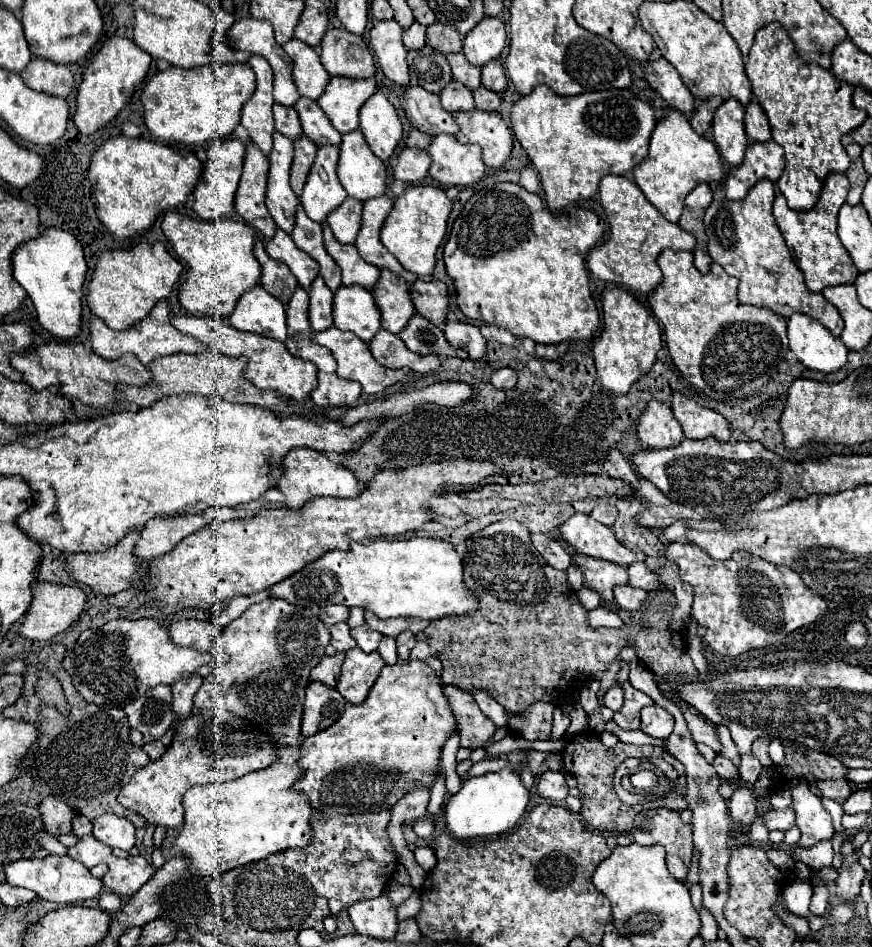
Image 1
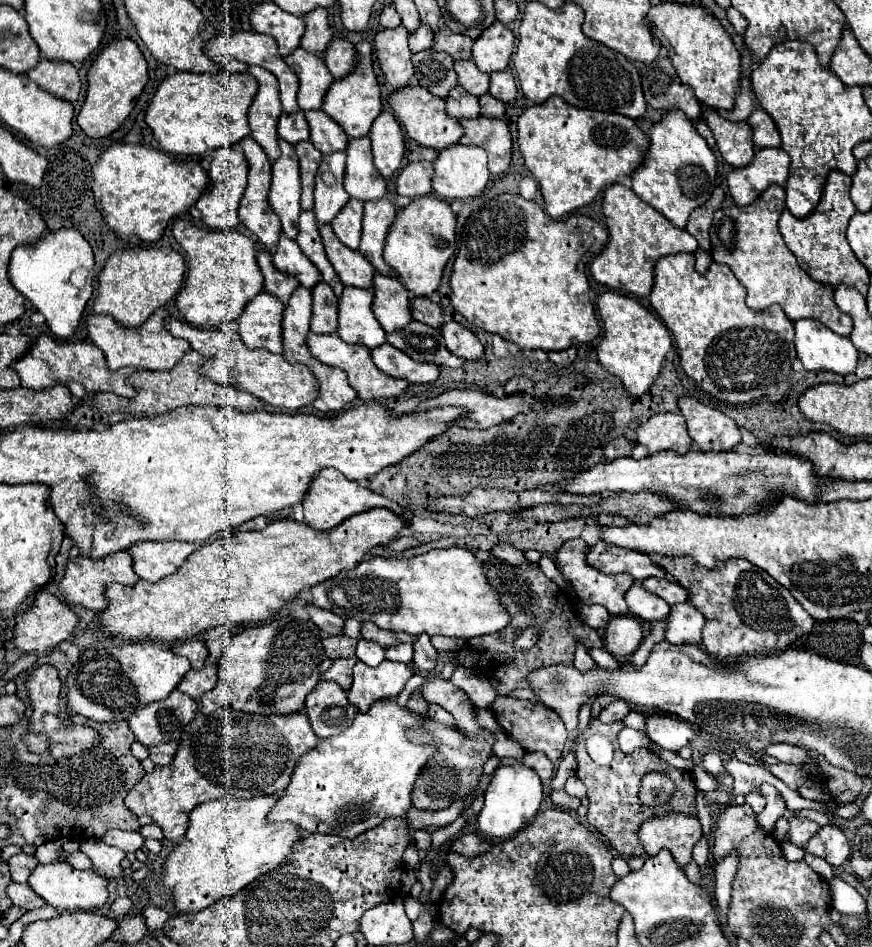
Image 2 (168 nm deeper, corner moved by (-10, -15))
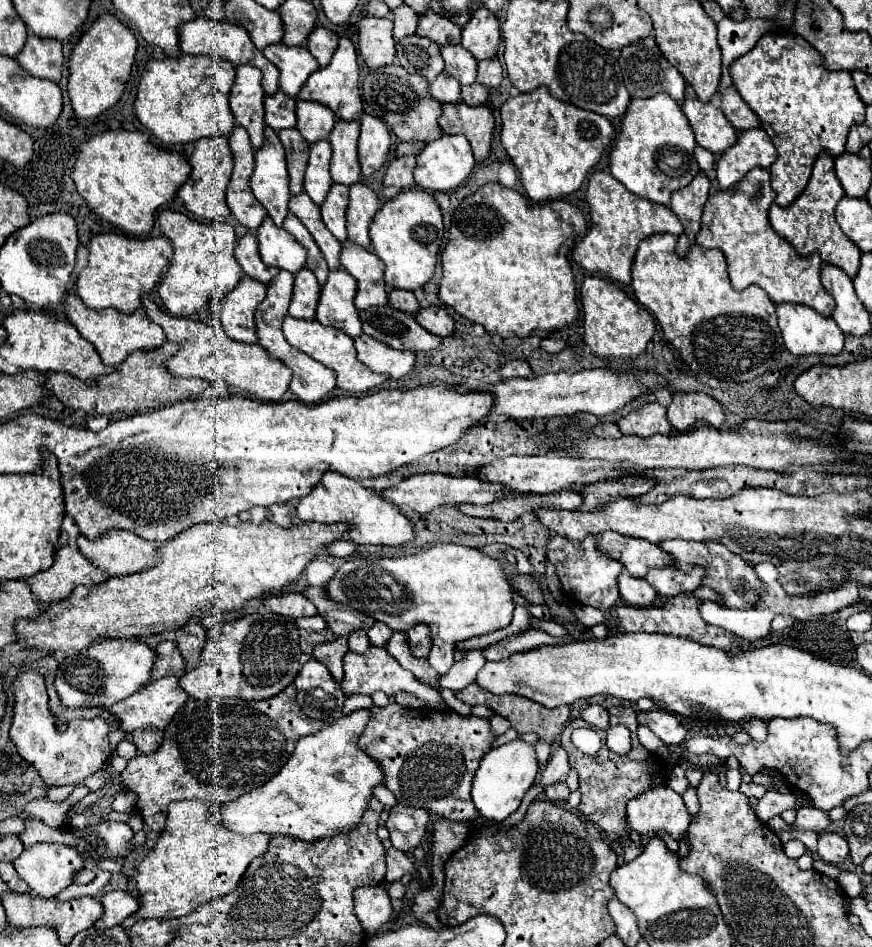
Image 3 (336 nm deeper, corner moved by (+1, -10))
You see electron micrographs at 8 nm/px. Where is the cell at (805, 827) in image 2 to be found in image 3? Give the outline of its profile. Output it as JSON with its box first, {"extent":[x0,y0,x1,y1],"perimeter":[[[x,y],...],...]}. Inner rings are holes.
{"extent":[789,807,831,833],"perimeter":[[[799,807],[797,809],[797,819],[793,825],[789,825],[791,831],[815,831],[815,833],[823,833],[827,827],[831,825],[829,817],[825,811],[815,809],[815,807]]]}

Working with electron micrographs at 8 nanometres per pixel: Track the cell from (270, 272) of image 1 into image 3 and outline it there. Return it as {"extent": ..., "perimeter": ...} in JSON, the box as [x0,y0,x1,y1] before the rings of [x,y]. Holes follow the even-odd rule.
{"extent":[235,233,279,285],"perimeter":[[[247,233],[245,237],[241,237],[237,241],[235,247],[235,259],[239,261],[241,269],[245,271],[247,277],[261,281],[263,285],[271,283],[271,279],[275,279],[275,275],[279,275],[279,269],[275,267],[267,267],[261,257],[259,257],[259,247],[257,247],[257,239],[253,233]]]}

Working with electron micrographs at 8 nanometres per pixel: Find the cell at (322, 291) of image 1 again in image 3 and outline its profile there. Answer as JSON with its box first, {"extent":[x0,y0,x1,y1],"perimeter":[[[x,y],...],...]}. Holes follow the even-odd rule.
{"extent":[289,269,319,319],"perimeter":[[[301,269],[295,275],[295,287],[293,287],[293,299],[289,305],[289,315],[295,319],[315,319],[317,303],[319,303],[319,283],[315,275],[309,269]]]}

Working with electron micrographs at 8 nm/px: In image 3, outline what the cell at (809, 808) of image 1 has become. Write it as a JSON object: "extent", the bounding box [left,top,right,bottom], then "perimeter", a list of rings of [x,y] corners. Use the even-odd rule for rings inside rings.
{"extent":[817,833,849,863],"perimeter":[[[819,833],[817,843],[817,857],[825,863],[843,863],[849,855],[847,841],[837,833]]]}

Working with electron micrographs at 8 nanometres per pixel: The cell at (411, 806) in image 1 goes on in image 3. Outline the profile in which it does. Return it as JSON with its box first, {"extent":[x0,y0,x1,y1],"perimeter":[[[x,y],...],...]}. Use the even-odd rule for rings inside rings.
{"extent":[359,703,495,821],"perimeter":[[[389,703],[385,707],[371,707],[371,721],[359,739],[359,747],[381,763],[385,771],[385,787],[393,791],[401,805],[419,807],[449,821],[471,821],[477,817],[477,809],[471,801],[471,783],[481,757],[491,749],[493,741],[495,735],[491,733],[489,719],[475,715],[463,717],[455,711],[409,709],[399,703]]]}

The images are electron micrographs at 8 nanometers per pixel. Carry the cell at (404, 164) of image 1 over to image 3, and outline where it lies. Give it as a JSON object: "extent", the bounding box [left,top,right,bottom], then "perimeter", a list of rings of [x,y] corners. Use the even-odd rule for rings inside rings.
{"extent":[383,155,415,189],"perimeter":[[[415,155],[397,157],[389,163],[383,183],[385,185],[395,185],[399,189],[411,189],[415,185],[413,169],[415,169]]]}

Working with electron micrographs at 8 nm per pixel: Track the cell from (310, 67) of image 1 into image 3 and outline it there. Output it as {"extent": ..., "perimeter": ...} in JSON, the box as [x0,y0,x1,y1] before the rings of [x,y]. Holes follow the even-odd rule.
{"extent":[263,43,319,99],"perimeter":[[[275,43],[275,45],[265,47],[263,55],[281,73],[281,77],[279,77],[279,89],[285,95],[291,95],[293,99],[297,99],[297,95],[299,95],[301,87],[305,85],[305,81],[309,79],[309,75],[319,69],[319,63],[307,51],[305,45],[289,47],[285,43]]]}

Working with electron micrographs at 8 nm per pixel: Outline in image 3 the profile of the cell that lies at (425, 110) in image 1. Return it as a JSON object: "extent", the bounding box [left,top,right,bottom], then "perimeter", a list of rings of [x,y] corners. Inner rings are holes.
{"extent":[361,65,443,143],"perimeter":[[[389,65],[385,69],[371,71],[363,85],[361,85],[361,97],[365,105],[365,113],[375,111],[381,119],[385,119],[387,127],[397,135],[401,141],[423,141],[431,143],[443,135],[439,127],[439,115],[441,115],[441,103],[435,101],[427,91],[427,81],[421,75],[411,75],[399,65]]]}

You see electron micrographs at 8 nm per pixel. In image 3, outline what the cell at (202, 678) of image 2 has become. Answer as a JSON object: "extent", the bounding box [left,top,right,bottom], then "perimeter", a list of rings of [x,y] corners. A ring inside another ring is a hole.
{"extent":[177,621,207,673],"perimeter":[[[189,621],[185,627],[181,627],[177,631],[177,647],[181,649],[183,657],[187,659],[185,673],[199,665],[205,641],[207,641],[207,633],[197,621]]]}

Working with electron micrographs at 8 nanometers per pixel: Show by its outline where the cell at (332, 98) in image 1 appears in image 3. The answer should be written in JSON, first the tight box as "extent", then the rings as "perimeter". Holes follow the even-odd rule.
{"extent":[299,39,363,121],"perimeter":[[[339,39],[339,47],[333,53],[331,63],[325,69],[319,69],[311,73],[307,83],[303,85],[303,91],[299,93],[299,99],[317,101],[325,107],[329,107],[339,121],[359,121],[363,113],[363,101],[359,95],[359,65],[357,65],[357,53],[351,39]]]}

